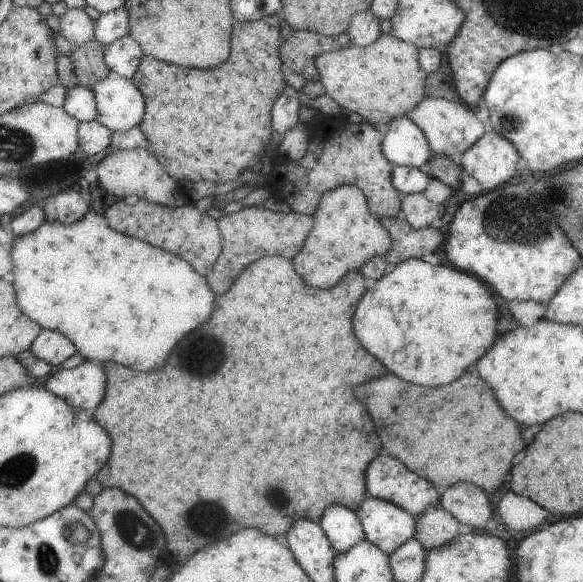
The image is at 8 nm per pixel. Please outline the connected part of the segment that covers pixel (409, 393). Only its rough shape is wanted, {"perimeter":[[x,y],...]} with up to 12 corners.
{"perimeter":[[474,372],[356,388],[386,450],[440,490],[498,490],[526,444]]}

